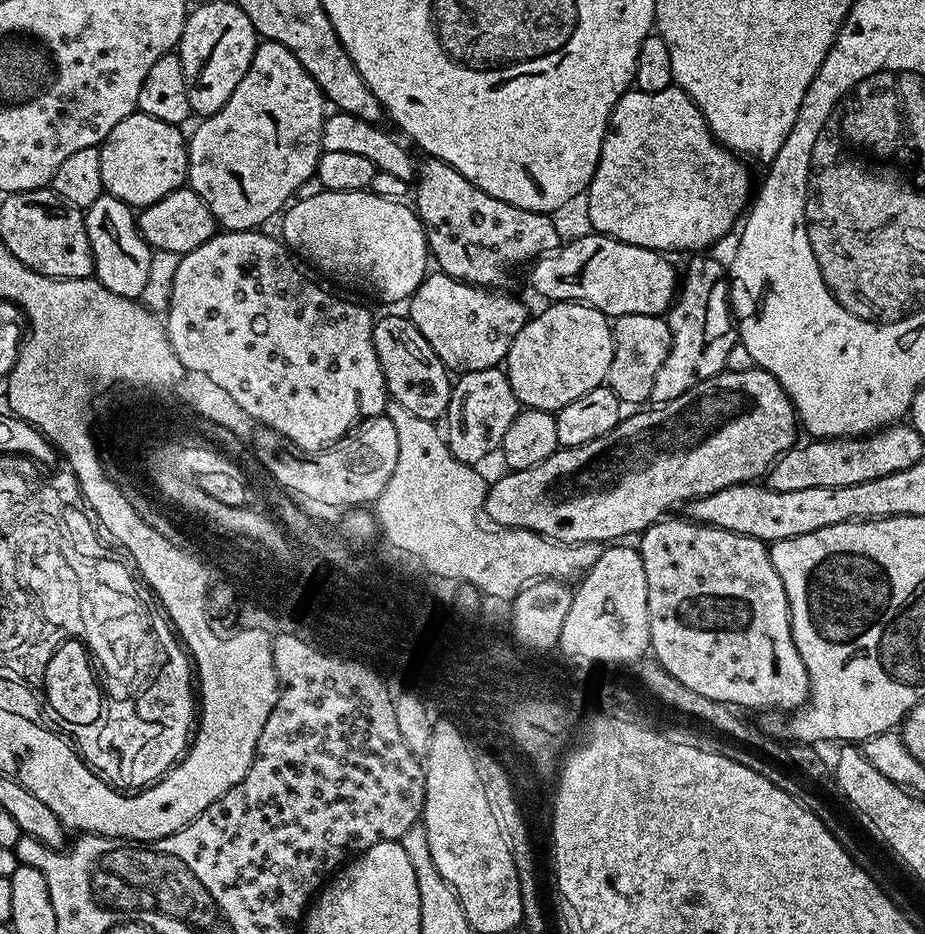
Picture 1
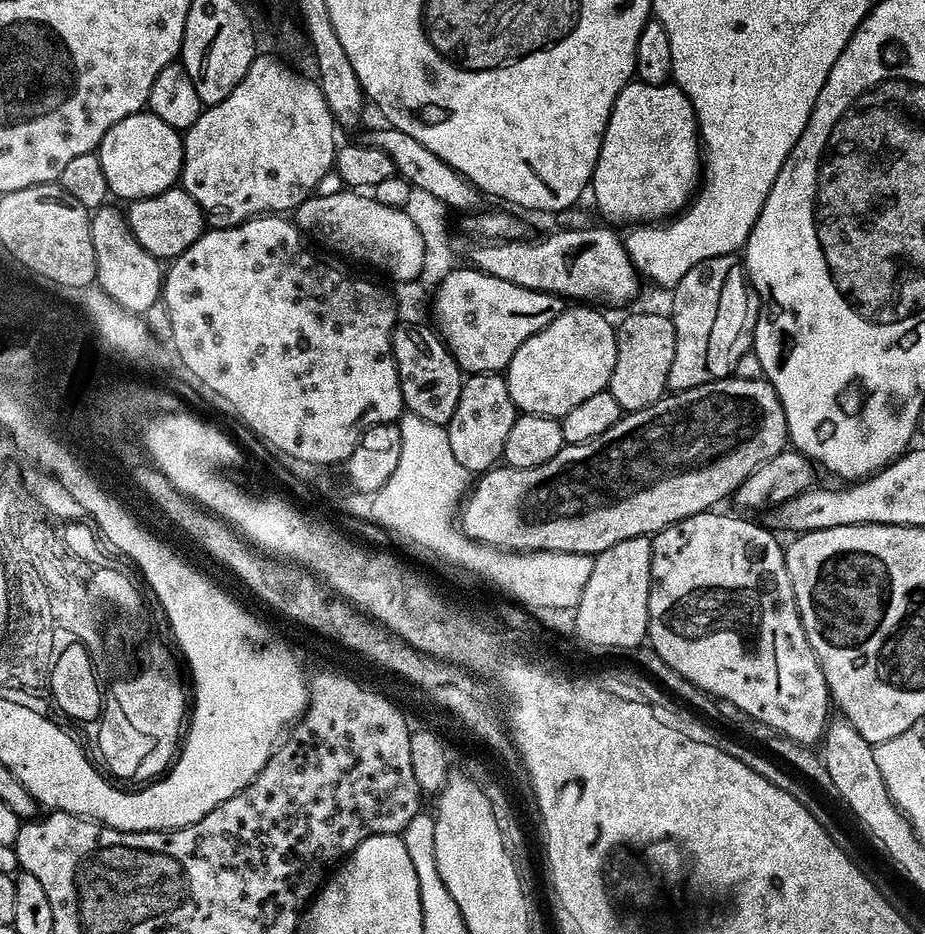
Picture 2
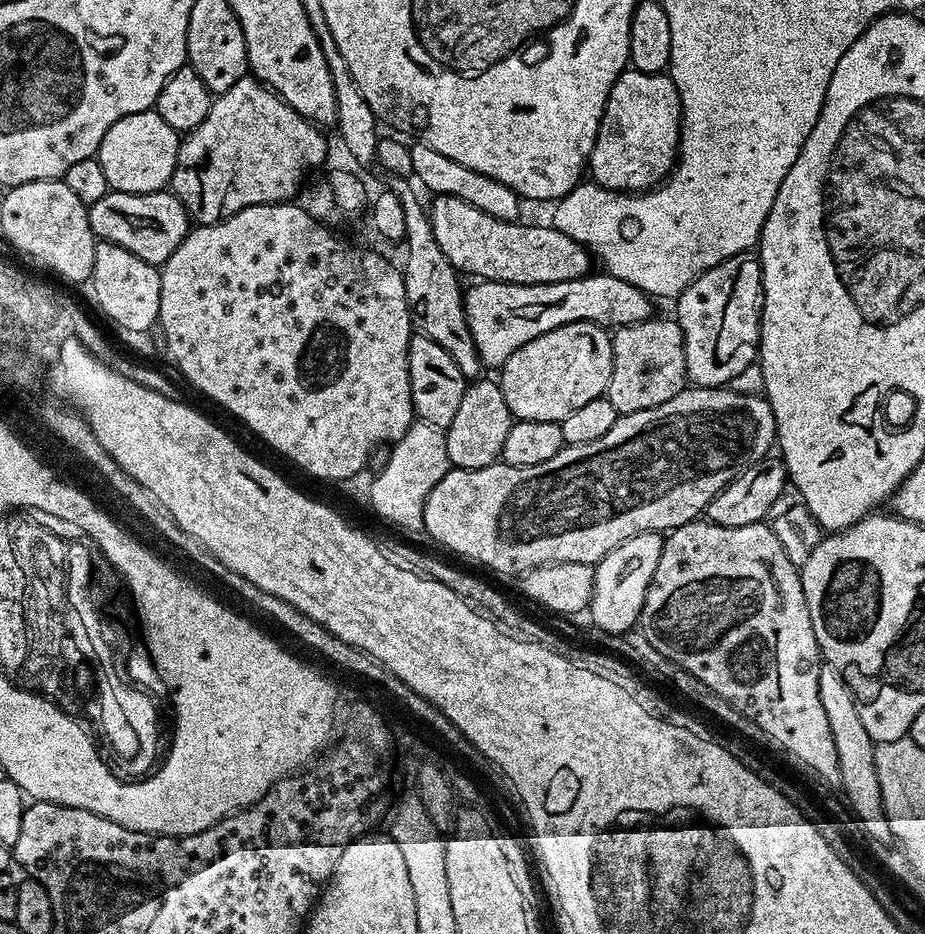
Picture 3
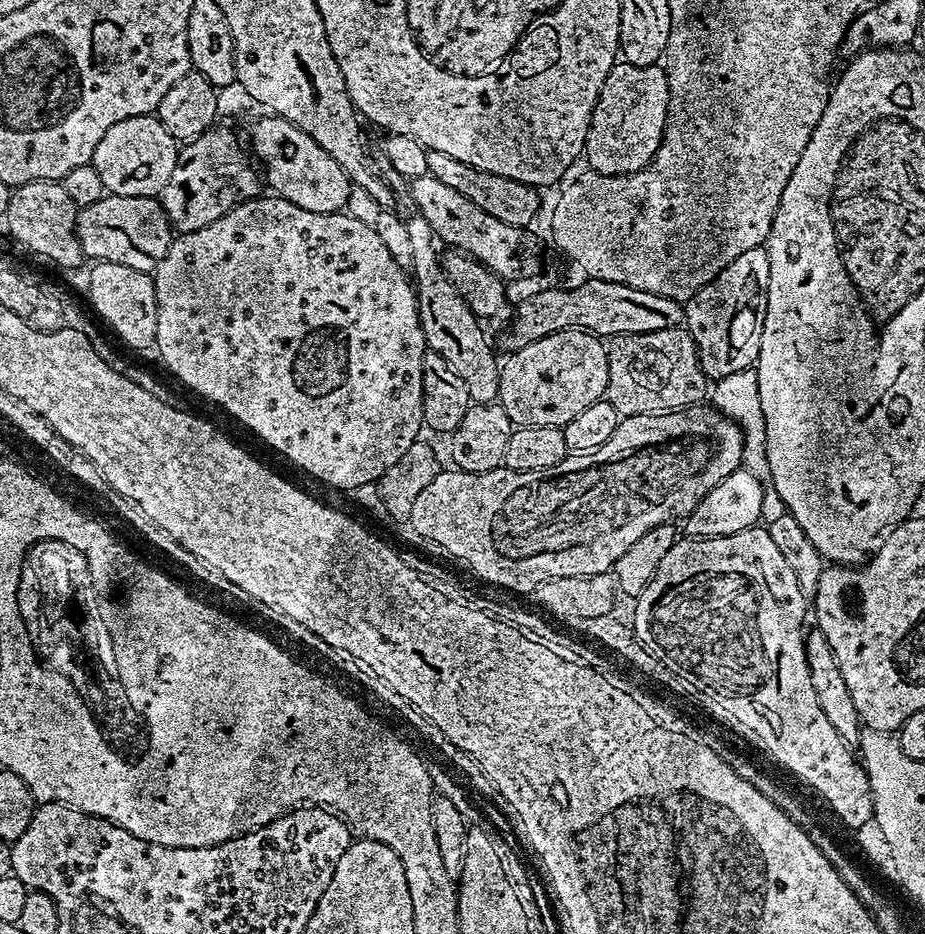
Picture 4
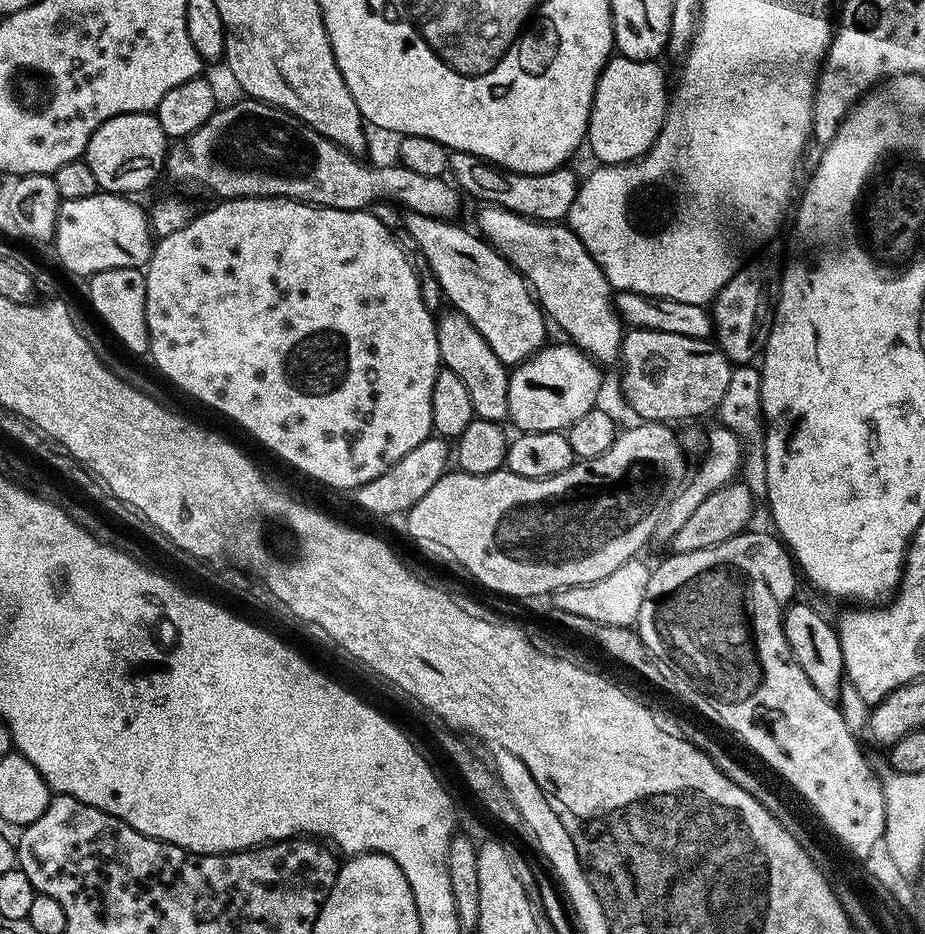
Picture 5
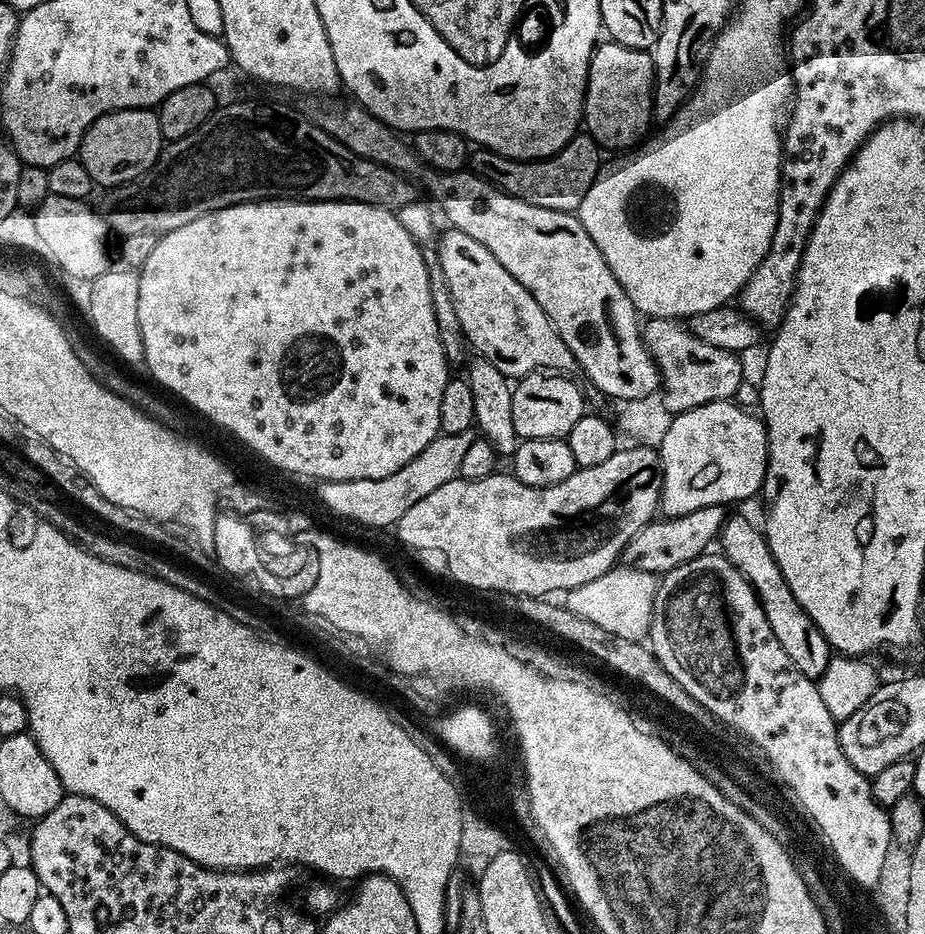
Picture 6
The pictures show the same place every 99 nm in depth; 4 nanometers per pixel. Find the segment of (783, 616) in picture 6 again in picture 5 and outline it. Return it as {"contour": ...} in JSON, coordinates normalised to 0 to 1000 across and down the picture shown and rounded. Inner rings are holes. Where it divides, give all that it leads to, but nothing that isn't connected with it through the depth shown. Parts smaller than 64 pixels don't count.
{"contour":[[[853,646],[848,652],[848,678],[854,692],[854,700],[863,713],[867,713],[867,722],[876,726],[876,731],[889,747],[907,751],[908,740],[915,731],[912,723],[912,706],[910,704],[910,687],[905,669],[899,668],[882,651],[874,647]]]}

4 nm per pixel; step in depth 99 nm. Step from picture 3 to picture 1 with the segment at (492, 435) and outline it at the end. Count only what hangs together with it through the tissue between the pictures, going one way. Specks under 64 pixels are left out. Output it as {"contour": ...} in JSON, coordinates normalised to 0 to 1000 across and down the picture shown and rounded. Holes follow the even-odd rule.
{"contour":[[[544,393],[501,399],[489,412],[489,425],[482,442],[484,481],[499,496],[518,498],[518,493],[539,481],[543,469],[547,469],[547,460],[551,460],[551,452],[556,452],[563,437]]]}

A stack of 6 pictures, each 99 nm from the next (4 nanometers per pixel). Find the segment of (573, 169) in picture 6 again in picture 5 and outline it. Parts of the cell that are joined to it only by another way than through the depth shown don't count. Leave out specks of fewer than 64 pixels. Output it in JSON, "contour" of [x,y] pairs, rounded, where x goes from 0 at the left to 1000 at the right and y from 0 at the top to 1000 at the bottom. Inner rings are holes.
{"contour":[[[485,162],[484,165],[484,184],[492,200],[503,211],[511,210],[512,213],[520,214],[518,216],[520,219],[546,223],[573,236],[589,238],[605,238],[614,230],[625,200],[625,188],[623,193],[622,186],[616,181],[617,179],[611,178],[578,188],[552,184],[550,180],[537,180],[536,177],[507,163]]]}

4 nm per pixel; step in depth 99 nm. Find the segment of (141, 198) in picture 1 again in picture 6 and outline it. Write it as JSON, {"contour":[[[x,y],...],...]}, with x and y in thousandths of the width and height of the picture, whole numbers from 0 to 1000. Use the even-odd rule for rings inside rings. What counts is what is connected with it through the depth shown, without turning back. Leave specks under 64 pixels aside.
{"contour":[[[137,116],[131,120],[116,120],[95,136],[84,169],[93,178],[101,198],[124,199],[139,197],[159,186],[173,167],[174,157],[172,123],[155,116]]]}

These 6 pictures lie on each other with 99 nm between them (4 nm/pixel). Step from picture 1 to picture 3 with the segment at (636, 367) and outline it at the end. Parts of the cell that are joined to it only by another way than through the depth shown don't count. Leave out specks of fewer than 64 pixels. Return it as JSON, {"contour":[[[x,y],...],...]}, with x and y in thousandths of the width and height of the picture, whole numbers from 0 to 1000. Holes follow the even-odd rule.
{"contour":[[[730,342],[672,347],[661,357],[661,362],[662,399],[655,427],[668,443],[716,435],[716,430],[724,430],[729,422],[739,416],[744,407],[739,359]]]}

